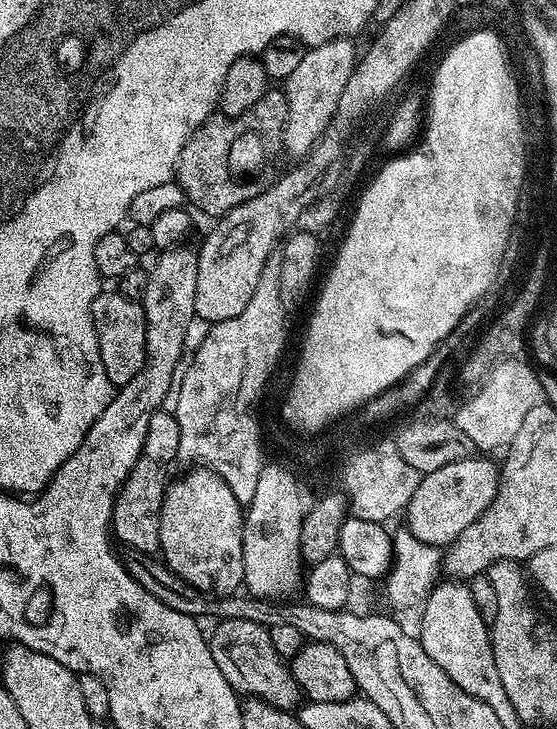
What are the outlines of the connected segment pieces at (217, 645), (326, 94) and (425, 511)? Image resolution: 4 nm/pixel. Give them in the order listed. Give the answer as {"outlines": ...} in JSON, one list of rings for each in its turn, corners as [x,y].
{"outlines":[[[[221,619],[217,624],[220,625],[210,632],[214,662],[218,662],[218,670],[222,670],[226,682],[230,682],[237,694],[244,698],[265,700],[281,710],[295,709],[301,703],[302,693],[294,682],[291,667],[274,650],[268,628],[249,620]]],[[[345,38],[308,48],[294,74],[283,81],[282,91],[288,103],[288,116],[285,118],[282,142],[285,150],[295,158],[307,157],[338,110],[338,98],[342,98],[342,90],[358,59],[358,48],[356,52],[352,43],[351,39]]],[[[469,454],[458,462],[450,462],[433,472],[425,472],[420,477],[420,485],[414,490],[406,509],[408,516],[407,531],[414,534],[420,542],[447,546],[453,544],[494,502],[500,485],[500,468],[492,460],[487,460],[484,454]]]]}

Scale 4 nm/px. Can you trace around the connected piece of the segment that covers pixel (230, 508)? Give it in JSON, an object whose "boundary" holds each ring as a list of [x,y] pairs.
{"boundary":[[[199,466],[185,472],[188,473],[177,480],[175,477],[164,490],[159,555],[187,587],[216,598],[233,595],[244,582],[242,506],[217,472]]]}

